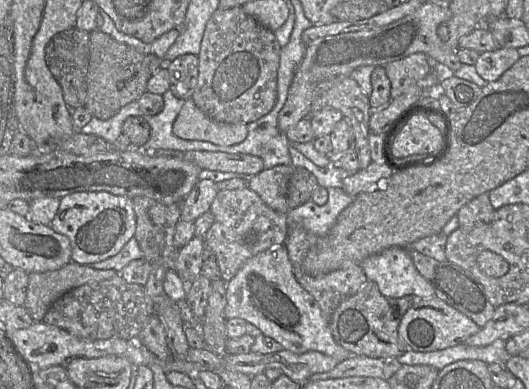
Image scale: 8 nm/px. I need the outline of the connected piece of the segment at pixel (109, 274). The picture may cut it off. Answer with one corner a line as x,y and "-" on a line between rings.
72,261
58,270
28,274
29,284
23,306
34,322
43,322
53,303
68,291
120,275
114,270
98,270

